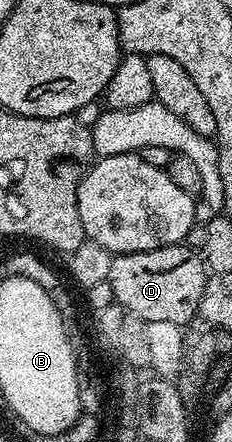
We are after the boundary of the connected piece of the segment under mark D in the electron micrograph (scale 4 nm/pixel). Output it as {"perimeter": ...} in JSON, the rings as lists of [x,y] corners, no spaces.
{"perimeter":[[[183,242],[156,250],[117,253],[112,262],[109,281],[115,301],[126,309],[129,315],[138,316],[146,322],[176,322],[186,326],[198,316],[198,307],[204,298],[207,279],[208,269],[203,253],[188,247]]]}

